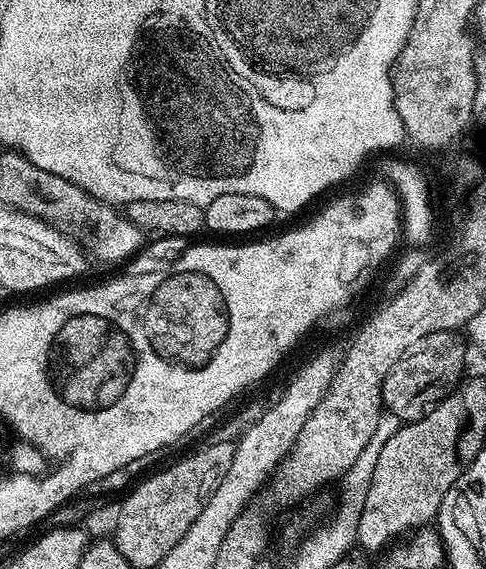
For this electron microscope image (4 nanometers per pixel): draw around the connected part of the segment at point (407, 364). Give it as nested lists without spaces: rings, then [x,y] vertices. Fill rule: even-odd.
[[[457,331],[431,333],[397,362],[381,386],[381,401],[388,414],[396,415],[402,421],[421,419],[453,392],[454,387],[462,382],[461,370],[465,367],[466,340],[459,336]]]

